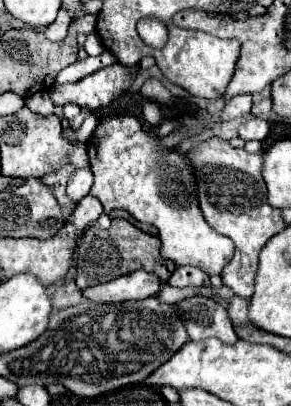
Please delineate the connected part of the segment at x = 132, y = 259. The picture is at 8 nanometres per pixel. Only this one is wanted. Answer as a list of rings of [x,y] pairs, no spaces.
[[[113,220],[109,230],[99,228],[97,224],[91,224],[85,232],[83,238],[77,246],[77,274],[75,274],[75,284],[79,290],[85,290],[87,286],[111,282],[123,274],[135,272],[135,270],[147,270],[155,274],[161,282],[167,282],[169,276],[175,270],[175,264],[171,260],[165,260],[159,254],[161,242],[155,236],[149,236],[129,224],[127,220]]]

